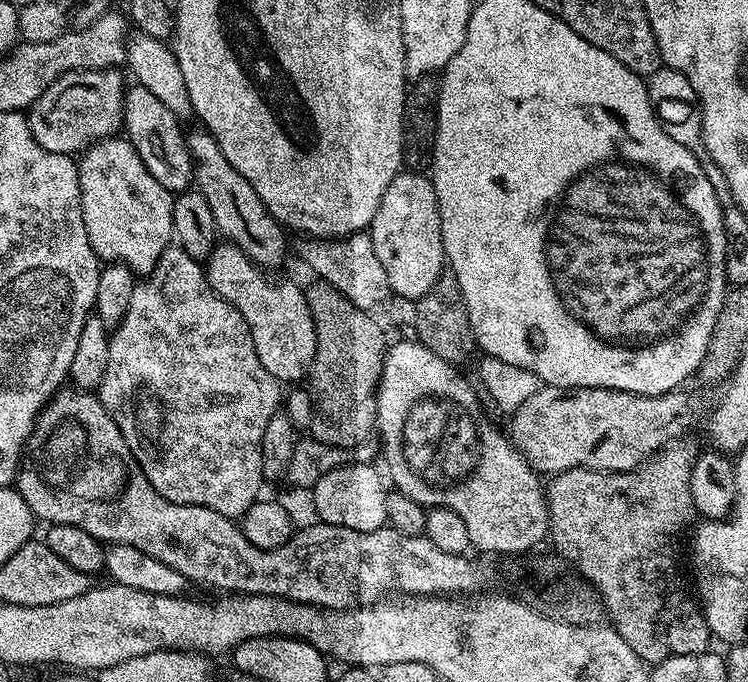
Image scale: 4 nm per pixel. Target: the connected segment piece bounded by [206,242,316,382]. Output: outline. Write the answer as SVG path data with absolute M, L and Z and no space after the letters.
M227 242L217 243L206 261L208 285L230 306L242 314L258 354L258 362L275 380L300 382L307 377L312 367L316 335L314 318L310 314L308 297L303 287L299 288L292 280L275 280L275 275L256 267L252 259L238 246Z

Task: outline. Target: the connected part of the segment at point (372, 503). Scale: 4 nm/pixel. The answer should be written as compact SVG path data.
M344 464L327 472L310 492L313 502L316 503L316 512L320 515L317 517L325 524L346 526L359 532L385 527L386 484L382 476L380 481L380 476L374 469L372 464Z

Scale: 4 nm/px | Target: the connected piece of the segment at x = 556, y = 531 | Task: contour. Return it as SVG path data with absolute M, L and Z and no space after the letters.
M684 438L673 440L663 450L656 452L649 460L639 464L637 468L631 468L629 472L595 472L589 468L571 468L565 472L555 473L549 479L552 481L547 481L546 484L550 544L552 540L553 546L560 551L559 559L561 561L571 565L583 579L592 585L592 589L596 592L603 611L605 608L608 611L609 618L612 619L609 620L611 627L616 629L616 632L622 638L622 642L626 642L626 646L630 646L630 650L634 650L634 654L639 660L643 660L645 665L648 666L658 665L671 656L685 656L686 654L707 652L711 645L708 643L713 643L714 640L712 631L708 628L708 623L699 603L694 599L690 588L690 593L688 593L688 588L684 585L683 578L680 577L680 564L676 561L676 539L683 534L684 527L686 527L686 532L689 525L693 523L692 516L694 517L692 499L690 498L690 470L696 461L698 448L695 448L692 444L687 444L688 442Z

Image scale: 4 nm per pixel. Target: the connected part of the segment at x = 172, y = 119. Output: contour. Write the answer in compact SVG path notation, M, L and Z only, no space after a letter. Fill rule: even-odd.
M133 83L125 91L123 135L132 143L134 150L138 150L138 158L142 158L142 162L146 164L146 170L154 174L154 179L162 182L162 186L166 186L166 190L173 194L187 192L194 184L194 162L190 158L185 129L180 129L180 124L182 124L181 117L175 116L158 97L150 94L150 90Z

